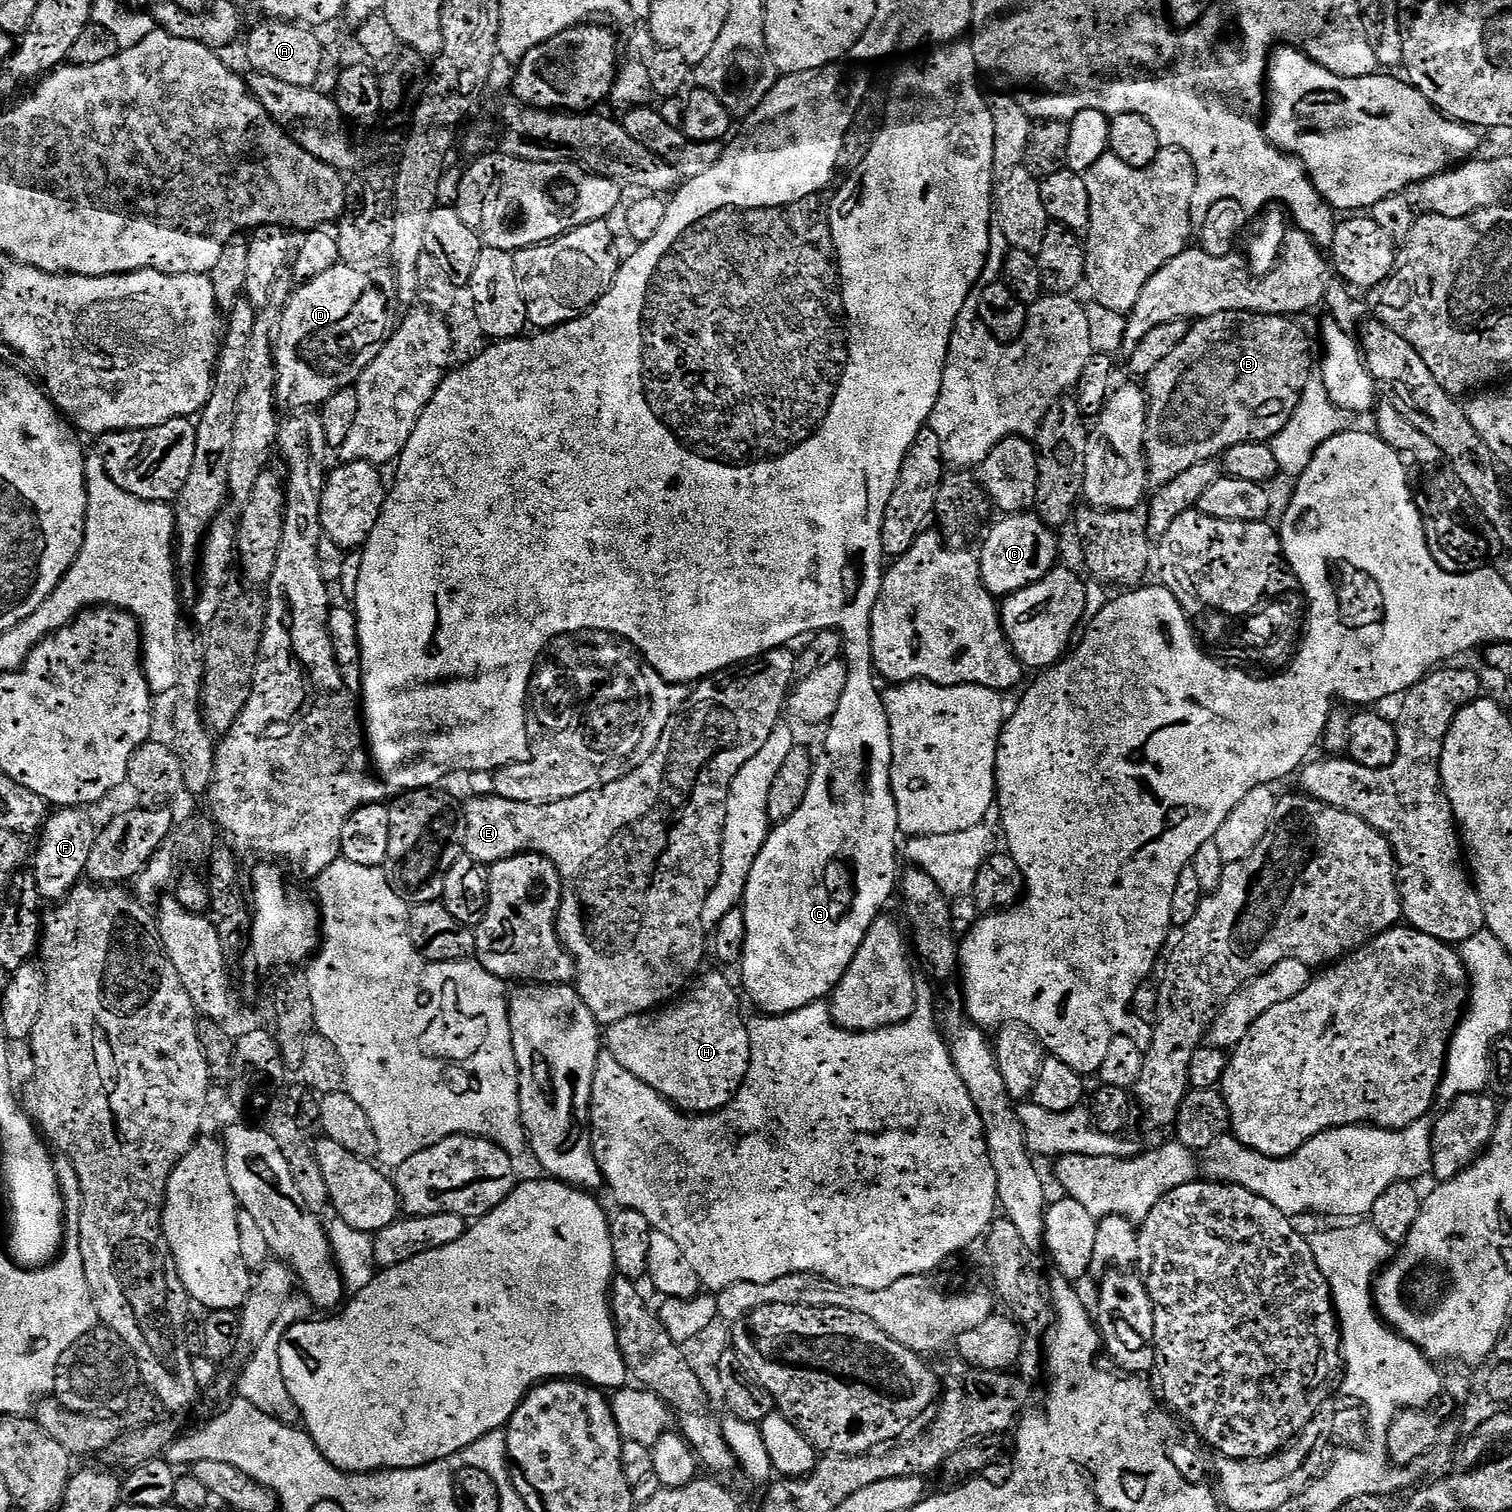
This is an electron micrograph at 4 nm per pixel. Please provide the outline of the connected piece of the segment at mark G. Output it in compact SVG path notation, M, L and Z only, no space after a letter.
M820 620L820 629L821 630L835 630L840 633L842 637L843 647L846 649L846 663L848 666L848 681L846 682L846 686L844 687L844 693L842 694L842 698L838 698L838 706L834 710L834 714L832 715L831 720L827 721L826 729L828 728L828 733L824 736L824 753L821 756L818 756L818 759L815 761L814 767L812 769L812 777L810 778L810 784L808 789L806 790L804 797L802 798L800 804L797 806L797 809L794 810L792 814L785 817L784 820L779 821L769 831L768 837L766 838L766 842L762 846L762 850L758 854L758 858L754 858L754 866L750 870L750 874L746 878L746 890L744 891L744 898L742 901L742 909L745 916L745 944L744 944L744 953L738 963L738 970L740 970L740 976L744 979L744 988L748 991L748 996L753 1000L754 1003L757 1004L759 1011L761 1013L770 1015L770 1016L781 1016L782 1014L786 1014L787 1012L793 1012L794 1010L798 1010L799 1008L804 1008L807 1004L814 1004L820 1001L823 1001L825 997L831 993L832 989L835 988L836 984L844 977L846 974L846 970L850 966L850 962L854 958L854 954L858 954L858 946L862 946L862 942L866 938L866 934L870 930L870 926L876 921L882 913L885 911L884 908L888 904L888 899L892 896L892 891L897 891L898 888L898 872L896 876L896 854L898 858L898 844L896 848L896 836L898 837L898 833L900 832L900 827L898 826L898 810L896 809L896 803L894 802L894 794L892 793L892 783L890 782L890 774L889 770L892 769L892 732L888 728L888 715L886 714L886 710L884 709L884 697L882 695L881 689L876 689L876 684L878 685L878 677L876 674L876 669L872 666L872 643L870 642L870 620L860 620L860 624L856 624L856 626L852 626L852 620L850 620L850 626L846 626L844 628L844 620Z

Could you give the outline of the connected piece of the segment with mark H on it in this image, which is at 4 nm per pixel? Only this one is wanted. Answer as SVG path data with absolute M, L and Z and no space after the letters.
M706 972L697 975L683 995L659 1010L622 1018L622 1022L614 1022L606 1028L607 1055L609 1052L615 1063L630 1070L630 1074L665 1096L681 1112L689 1114L714 1112L727 1106L748 1070L750 1058L748 1025L745 1017L740 1017L740 1000L731 982L720 972Z

